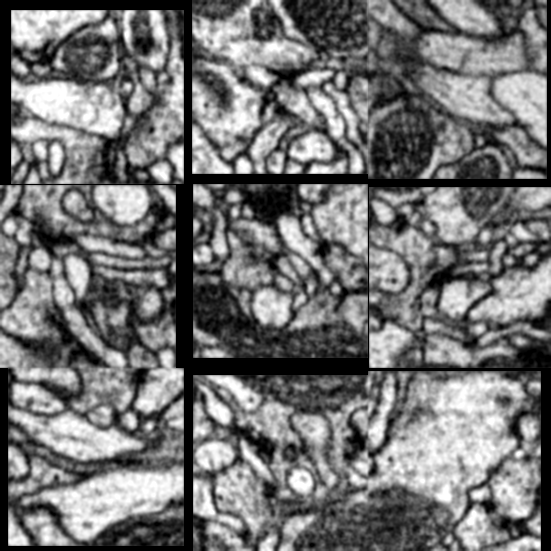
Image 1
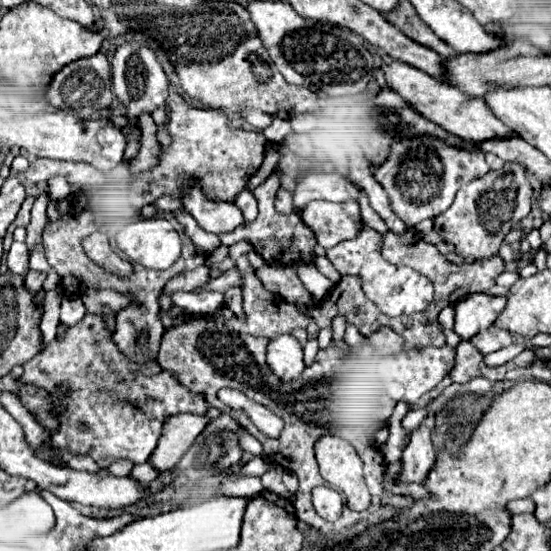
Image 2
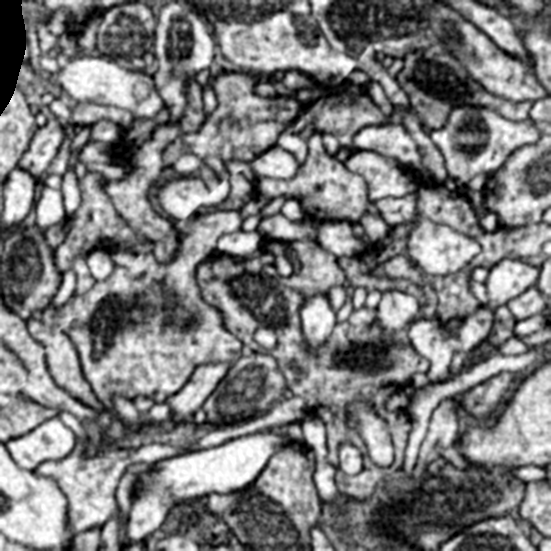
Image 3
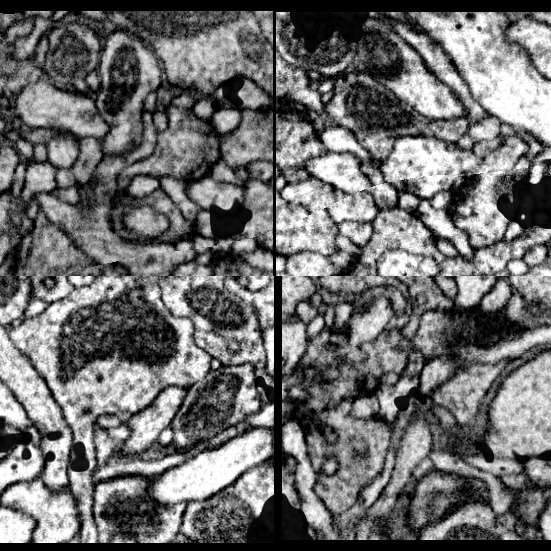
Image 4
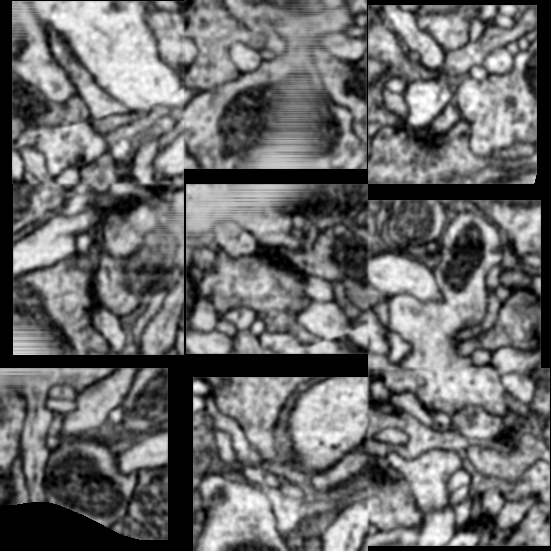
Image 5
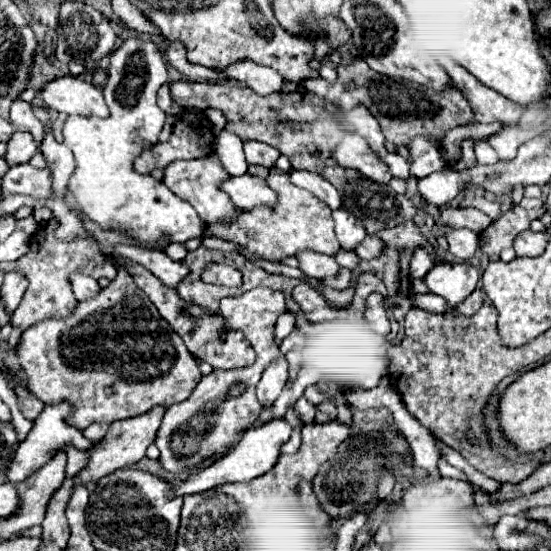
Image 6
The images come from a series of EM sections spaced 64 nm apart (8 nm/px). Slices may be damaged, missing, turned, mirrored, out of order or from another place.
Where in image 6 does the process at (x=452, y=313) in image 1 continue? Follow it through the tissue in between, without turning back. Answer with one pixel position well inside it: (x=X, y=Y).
(x=453, y=281)

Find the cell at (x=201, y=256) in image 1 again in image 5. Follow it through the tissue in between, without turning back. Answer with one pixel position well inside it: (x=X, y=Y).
(x=346, y=49)

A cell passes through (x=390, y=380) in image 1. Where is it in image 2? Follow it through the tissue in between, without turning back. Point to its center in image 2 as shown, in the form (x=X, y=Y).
(x=418, y=459)

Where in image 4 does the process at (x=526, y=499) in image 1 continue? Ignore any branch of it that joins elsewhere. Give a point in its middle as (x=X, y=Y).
(x=550, y=471)

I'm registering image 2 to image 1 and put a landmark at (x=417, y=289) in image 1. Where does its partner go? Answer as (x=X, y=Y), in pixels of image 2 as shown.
(x=438, y=307)

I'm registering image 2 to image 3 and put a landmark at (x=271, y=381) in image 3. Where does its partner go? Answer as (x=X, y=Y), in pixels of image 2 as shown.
(x=241, y=436)

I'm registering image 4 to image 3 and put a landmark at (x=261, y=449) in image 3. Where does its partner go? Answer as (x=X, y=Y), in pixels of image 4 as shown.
(x=234, y=462)

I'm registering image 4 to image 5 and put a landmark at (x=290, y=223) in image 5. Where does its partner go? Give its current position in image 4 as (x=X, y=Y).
(x=305, y=73)

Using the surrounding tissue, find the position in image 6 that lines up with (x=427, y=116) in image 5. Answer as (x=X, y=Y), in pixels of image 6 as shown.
(x=457, y=303)

